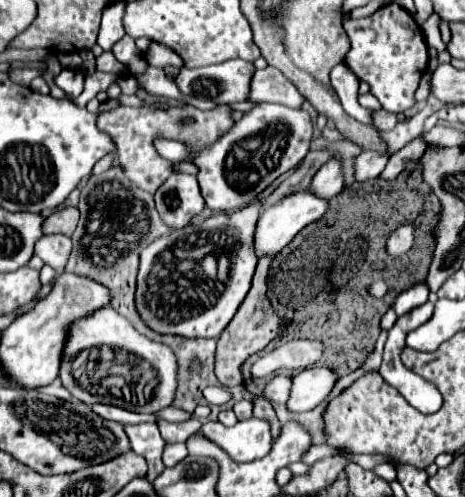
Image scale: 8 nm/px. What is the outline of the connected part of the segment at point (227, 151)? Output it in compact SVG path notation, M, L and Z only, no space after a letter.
M258 103L256 107L246 111L242 115L242 119L230 127L230 131L220 135L220 139L206 145L204 149L196 151L188 143L178 141L178 139L168 139L168 137L156 137L154 147L156 147L156 153L162 155L162 159L173 163L192 162L198 167L198 183L200 183L202 195L206 199L206 205L212 211L238 211L238 209L250 205L276 177L280 177L284 171L296 167L306 157L310 139L312 139L312 131L314 131L314 123L304 109L290 109L286 105L276 105L276 103Z

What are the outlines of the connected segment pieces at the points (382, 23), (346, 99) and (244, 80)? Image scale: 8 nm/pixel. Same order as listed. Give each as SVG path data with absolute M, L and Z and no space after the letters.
M388 3L370 17L348 19L346 29L352 45L346 55L346 65L360 81L366 81L372 87L372 95L386 111L400 115L410 109L416 103L414 93L430 59L422 31L412 15L400 5Z
M340 63L332 69L330 79L332 79L334 91L340 97L340 103L344 107L344 111L360 123L372 123L372 111L360 107L360 103L356 101L360 81L352 75L352 71L348 71L348 67L344 67L344 63Z
M230 59L196 69L182 67L174 81L186 97L208 99L214 103L238 103L248 99L252 75L254 65L250 61Z

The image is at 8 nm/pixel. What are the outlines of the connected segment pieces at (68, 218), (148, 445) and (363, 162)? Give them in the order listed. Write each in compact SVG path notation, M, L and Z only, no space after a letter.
M66 207L62 211L56 211L52 213L46 221L44 221L44 235L54 235L54 233L60 233L60 235L66 235L70 237L78 225L78 209L76 207Z
M140 423L140 425L124 425L124 431L130 439L132 449L148 461L148 475L146 479L156 479L166 467L162 463L164 439L160 437L156 423Z
M366 151L356 159L356 179L366 181L372 177L378 177L384 167L390 161L390 153L376 153L376 151Z

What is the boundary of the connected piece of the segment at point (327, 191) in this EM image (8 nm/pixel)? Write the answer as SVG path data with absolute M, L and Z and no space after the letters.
M340 157L330 159L324 167L320 167L320 171L314 175L312 179L312 191L318 193L320 197L334 197L344 189L344 175L342 175L344 167Z

